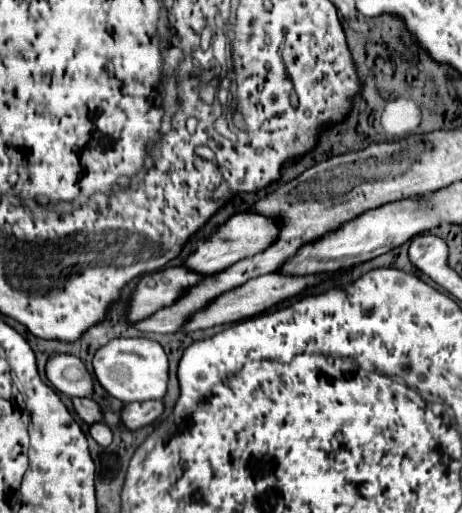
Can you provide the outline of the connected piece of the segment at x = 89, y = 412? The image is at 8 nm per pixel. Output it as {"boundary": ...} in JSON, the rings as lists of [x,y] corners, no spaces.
{"boundary":[[[74,397],[74,399],[72,399],[72,405],[74,405],[74,411],[78,413],[78,417],[80,417],[82,421],[86,421],[88,425],[94,423],[94,421],[100,421],[100,417],[102,417],[100,407],[98,407],[92,399],[88,399],[88,397],[82,397],[82,399]]]}

